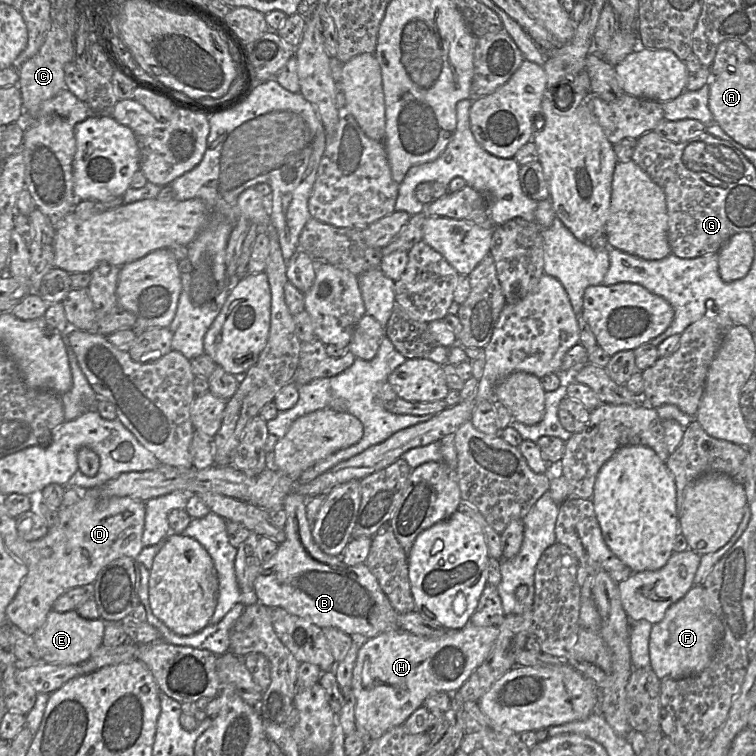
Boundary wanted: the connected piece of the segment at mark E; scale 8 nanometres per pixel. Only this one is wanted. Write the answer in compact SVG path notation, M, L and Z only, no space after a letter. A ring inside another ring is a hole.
M51 610L44 625L32 635L32 638L45 663L73 665L88 660L93 652L102 645L104 631L105 622L102 619L84 619L76 610L64 613Z

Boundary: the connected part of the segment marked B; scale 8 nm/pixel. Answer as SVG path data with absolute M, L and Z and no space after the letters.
M290 494L284 500L283 509L286 513L286 524L283 529L286 538L278 545L272 558L260 566L259 574L254 581L258 602L269 608L282 608L320 628L337 628L349 636L361 634L370 639L379 634L399 629L399 613L393 608L366 564L347 566L340 558L325 554L315 543L306 516L307 500L309 499L300 494Z

